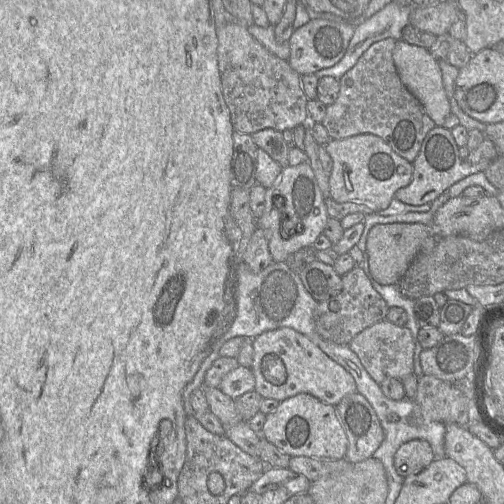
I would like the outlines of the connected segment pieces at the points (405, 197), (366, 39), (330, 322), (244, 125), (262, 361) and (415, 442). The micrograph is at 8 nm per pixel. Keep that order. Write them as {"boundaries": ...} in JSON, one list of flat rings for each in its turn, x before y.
{"boundaries":[[[435,126,424,138,419,153,412,163,413,172,411,182,398,189,394,198,404,204,414,206,430,203,449,187,470,175,484,172,492,161,483,160,477,164,471,164,462,160,451,130,443,126]],[[395,1,387,4,365,22,356,26,347,50,338,63,332,67,318,70,314,75,318,79,327,76,340,79,373,43,387,38,397,41,402,39,402,30,410,24,412,9,412,4,400,5]],[[355,266,341,276,341,289,325,301,317,301,314,310,316,332,325,340,336,344,348,345,363,329,386,319,389,307,382,296,373,288,370,280,359,266]],[[238,22,227,23,216,33,222,94,236,132,249,135,264,129,282,132,309,123,308,99,302,89,301,76,287,60,268,51]],[[289,327,261,333,252,340,255,391,279,402,299,393,310,394,336,406,346,395,357,392,354,378,305,335]],[[413,439,398,448,394,456,394,467,405,478,419,473,434,459,432,448,426,440]]]}

